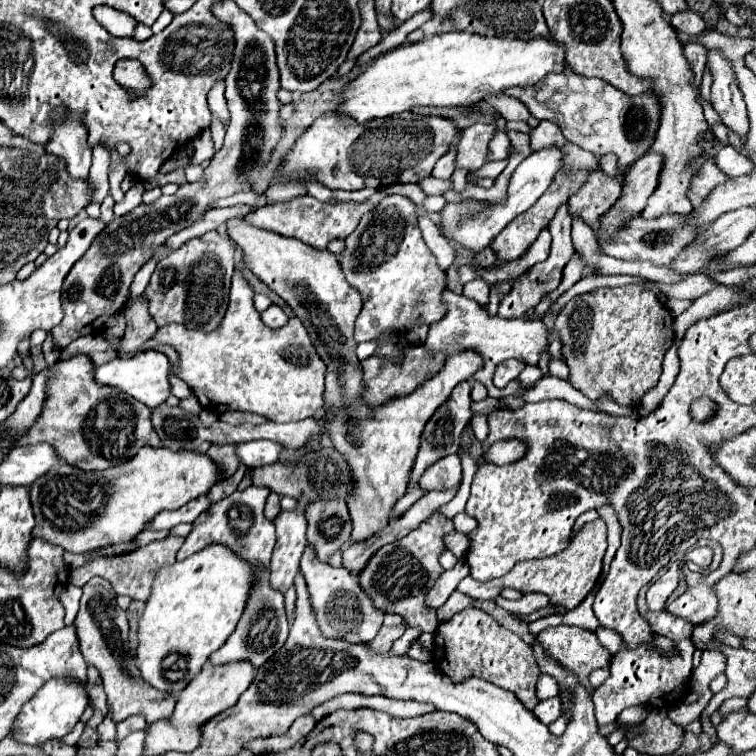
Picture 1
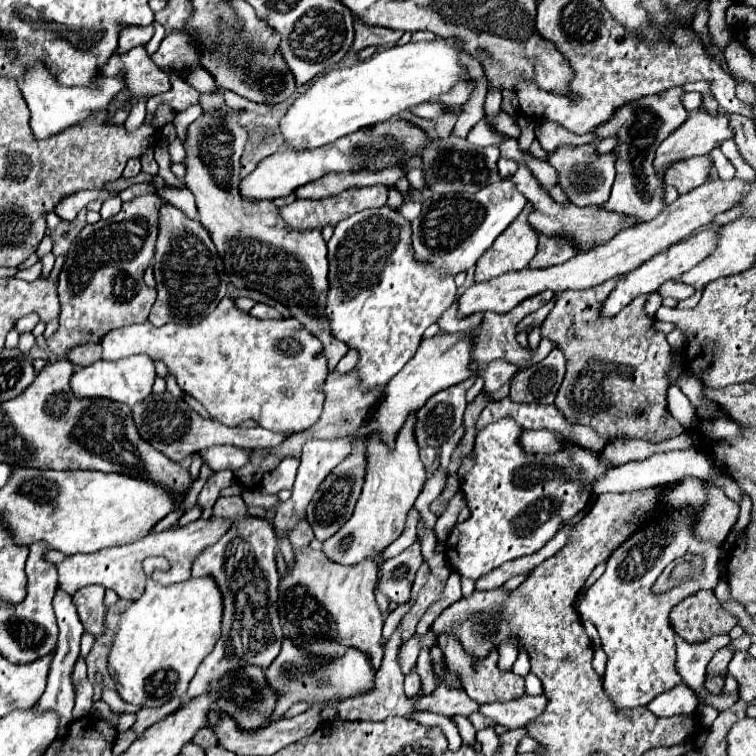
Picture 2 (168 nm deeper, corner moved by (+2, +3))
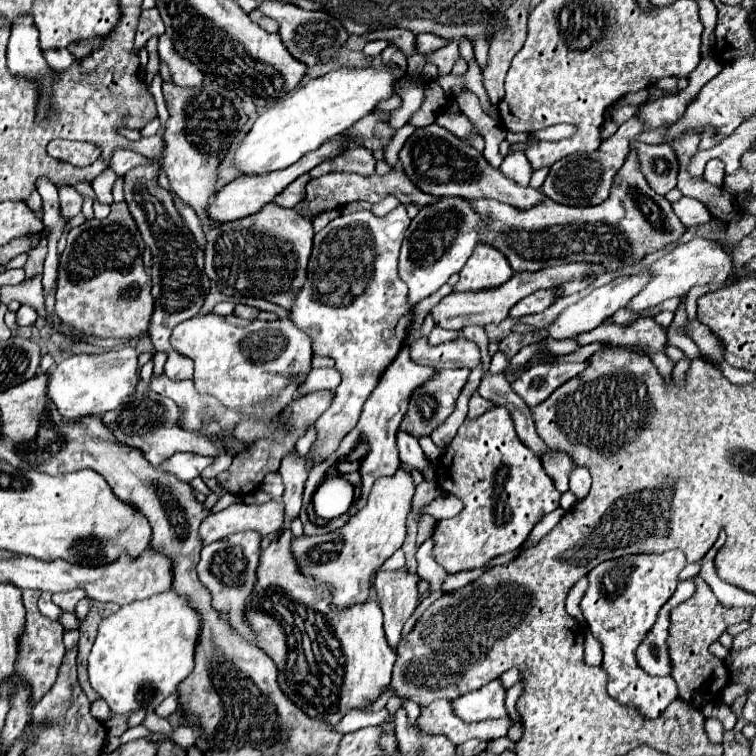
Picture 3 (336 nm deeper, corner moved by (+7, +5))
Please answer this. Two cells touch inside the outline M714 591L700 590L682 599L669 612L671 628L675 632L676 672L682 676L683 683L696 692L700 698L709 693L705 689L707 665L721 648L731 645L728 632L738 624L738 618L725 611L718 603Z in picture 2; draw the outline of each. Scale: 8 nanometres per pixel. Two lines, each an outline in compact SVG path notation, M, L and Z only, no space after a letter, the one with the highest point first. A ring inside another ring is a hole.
M700 590L673 606L669 621L675 635L689 644L705 643L738 624L738 618L725 611L714 595L714 591Z
M729 634L717 635L705 643L689 644L680 636L675 635L676 672L682 676L683 683L696 692L700 698L706 697L709 693L705 689L707 677L707 665L721 648L731 645Z

